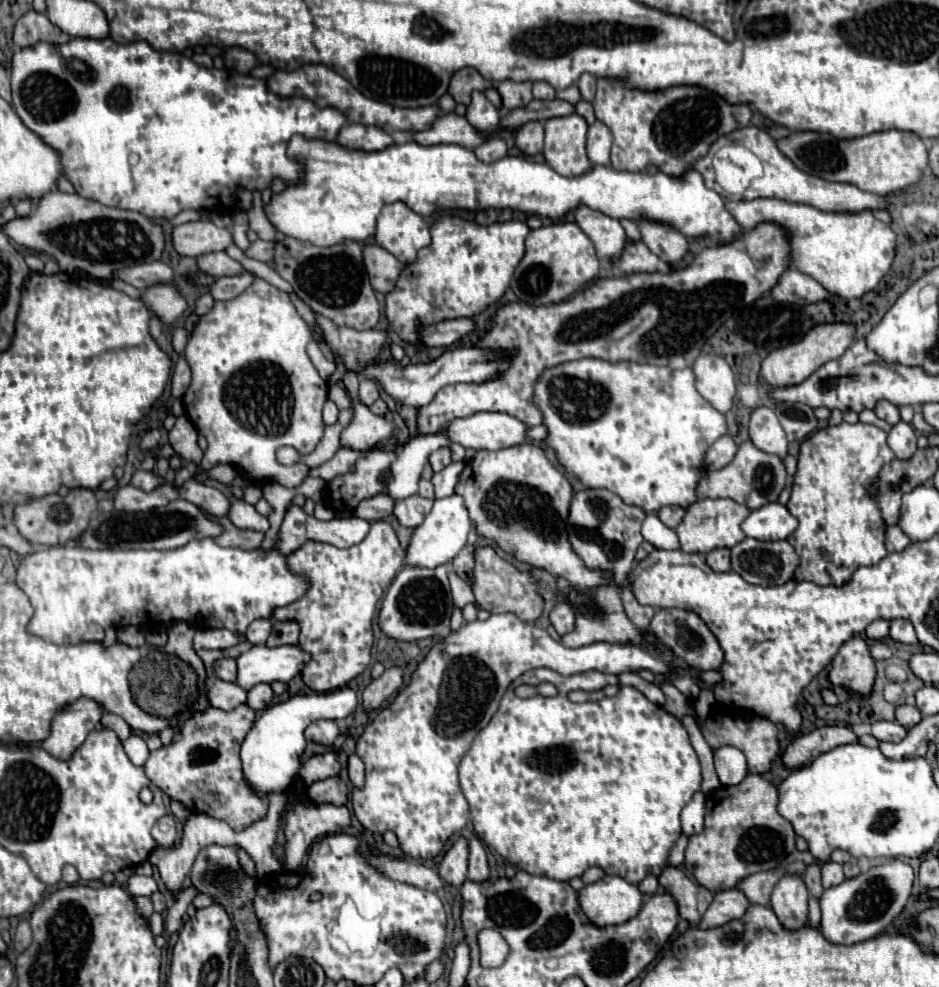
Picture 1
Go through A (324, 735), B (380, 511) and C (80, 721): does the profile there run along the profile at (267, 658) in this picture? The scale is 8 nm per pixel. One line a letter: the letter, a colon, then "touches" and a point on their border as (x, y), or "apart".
A: apart
B: apart
C: apart

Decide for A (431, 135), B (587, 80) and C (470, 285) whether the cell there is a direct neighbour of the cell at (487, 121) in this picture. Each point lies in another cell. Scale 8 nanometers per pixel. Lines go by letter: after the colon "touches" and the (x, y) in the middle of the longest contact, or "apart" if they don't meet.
A: touches (474, 127)
B: apart
C: apart

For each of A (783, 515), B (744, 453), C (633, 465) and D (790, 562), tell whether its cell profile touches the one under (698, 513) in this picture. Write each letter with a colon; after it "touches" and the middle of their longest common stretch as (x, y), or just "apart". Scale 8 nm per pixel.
A: touches (741, 524)
B: touches (727, 497)
C: touches (691, 504)
D: touches (736, 543)

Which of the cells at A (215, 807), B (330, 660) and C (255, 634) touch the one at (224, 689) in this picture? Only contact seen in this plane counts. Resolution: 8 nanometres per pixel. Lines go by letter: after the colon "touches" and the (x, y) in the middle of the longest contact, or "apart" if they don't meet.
A: touches (224, 709)
B: apart
C: apart

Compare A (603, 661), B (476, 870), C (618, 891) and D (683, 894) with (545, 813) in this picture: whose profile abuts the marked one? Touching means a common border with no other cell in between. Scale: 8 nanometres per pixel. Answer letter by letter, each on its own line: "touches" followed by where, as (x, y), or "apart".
A: touches (497, 710)
B: touches (481, 842)
C: touches (623, 878)
D: touches (662, 869)

